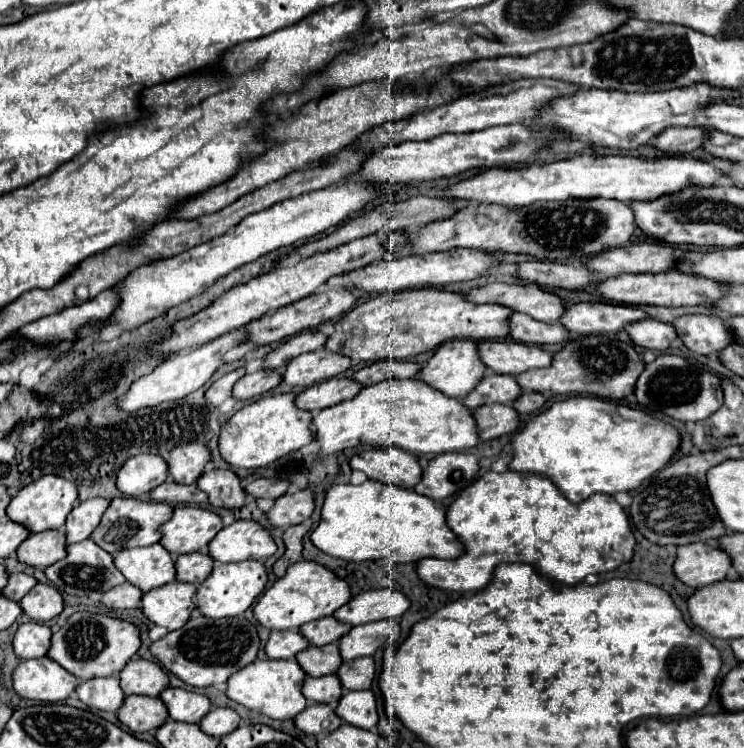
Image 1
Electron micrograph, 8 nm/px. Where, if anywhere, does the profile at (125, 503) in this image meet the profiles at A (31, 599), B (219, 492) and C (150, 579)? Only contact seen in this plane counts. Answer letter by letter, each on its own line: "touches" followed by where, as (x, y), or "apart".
A: apart
B: apart
C: touches (135, 547)

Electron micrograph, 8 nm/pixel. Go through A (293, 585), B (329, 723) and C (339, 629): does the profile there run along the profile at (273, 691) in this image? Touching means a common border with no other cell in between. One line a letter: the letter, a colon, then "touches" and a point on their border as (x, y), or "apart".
A: apart
B: touches (301, 710)
C: apart

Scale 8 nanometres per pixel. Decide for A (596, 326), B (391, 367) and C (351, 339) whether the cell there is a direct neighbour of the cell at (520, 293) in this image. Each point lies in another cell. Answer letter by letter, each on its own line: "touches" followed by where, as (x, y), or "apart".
A: touches (563, 312)
B: apart
C: touches (486, 302)

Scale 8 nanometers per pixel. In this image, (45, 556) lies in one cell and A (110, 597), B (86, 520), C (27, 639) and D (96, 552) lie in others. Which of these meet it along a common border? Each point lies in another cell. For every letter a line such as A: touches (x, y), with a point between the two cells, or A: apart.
A: apart
B: touches (64, 536)
C: apart
D: touches (58, 560)

